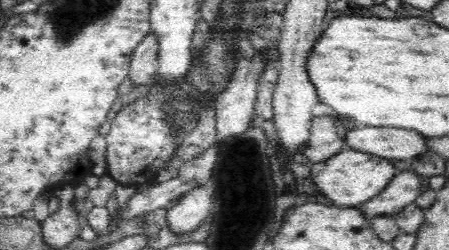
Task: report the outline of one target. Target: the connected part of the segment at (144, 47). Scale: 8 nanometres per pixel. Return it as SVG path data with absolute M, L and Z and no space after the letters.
M152 32L145 37L132 54L128 72L128 78L135 88L152 85L153 76L157 70L157 55L159 53L157 37Z

